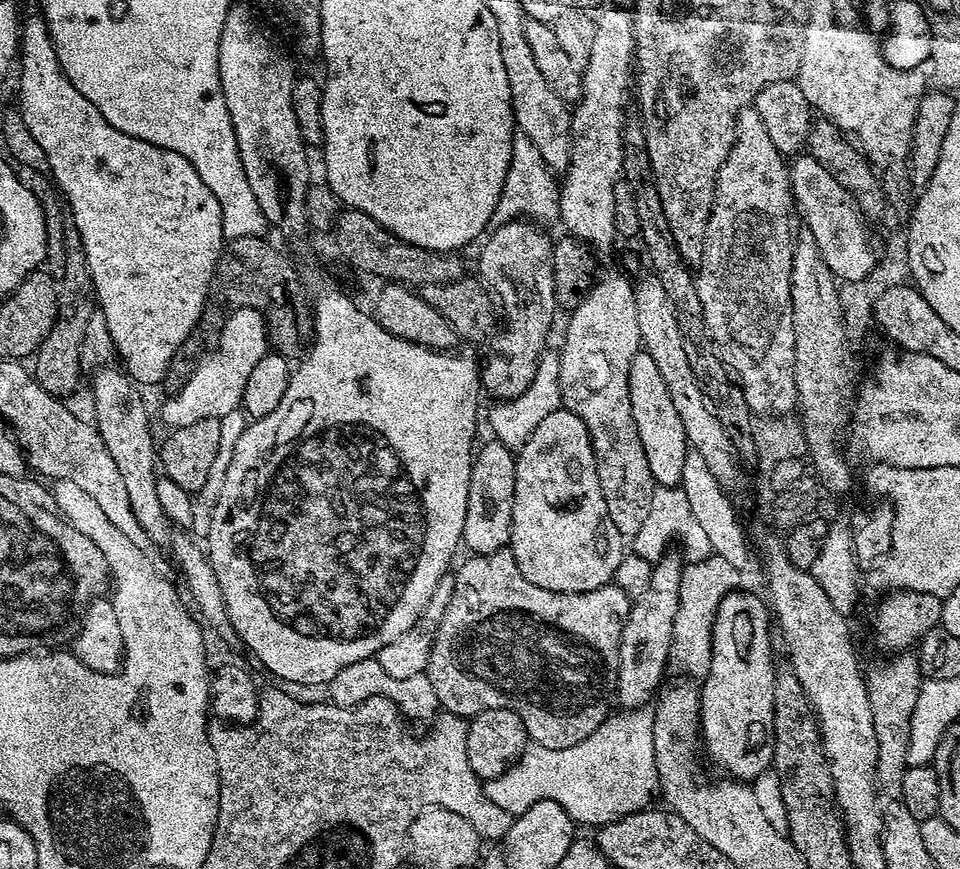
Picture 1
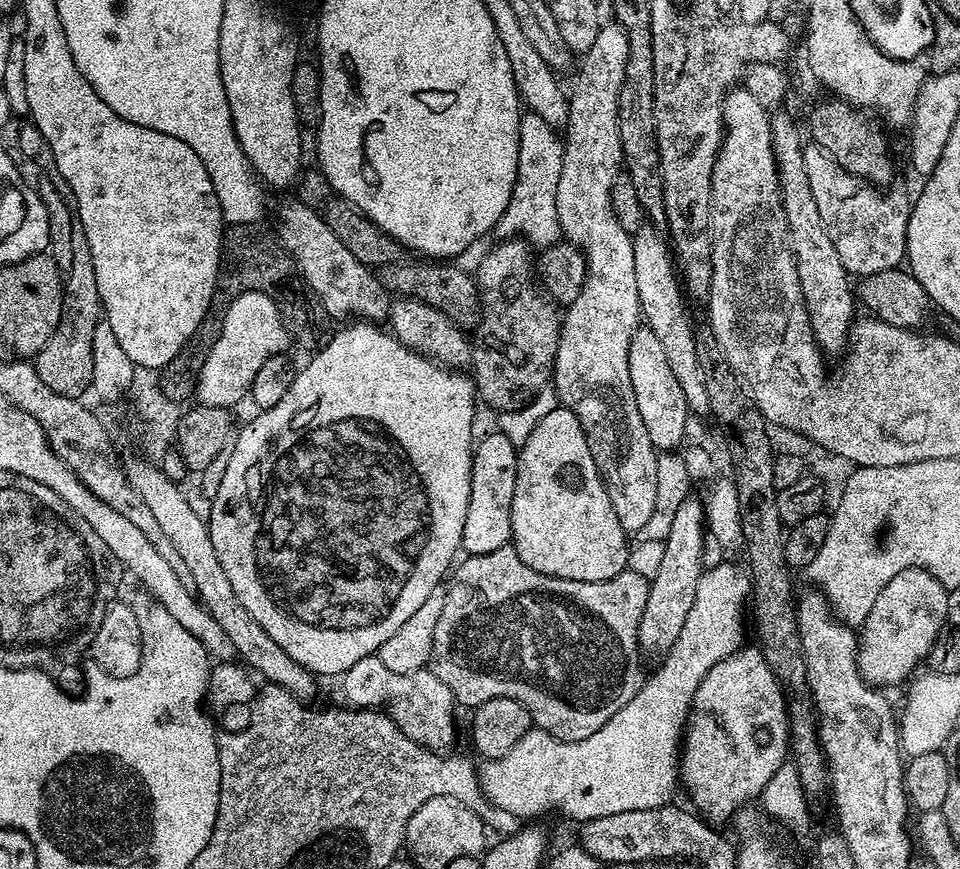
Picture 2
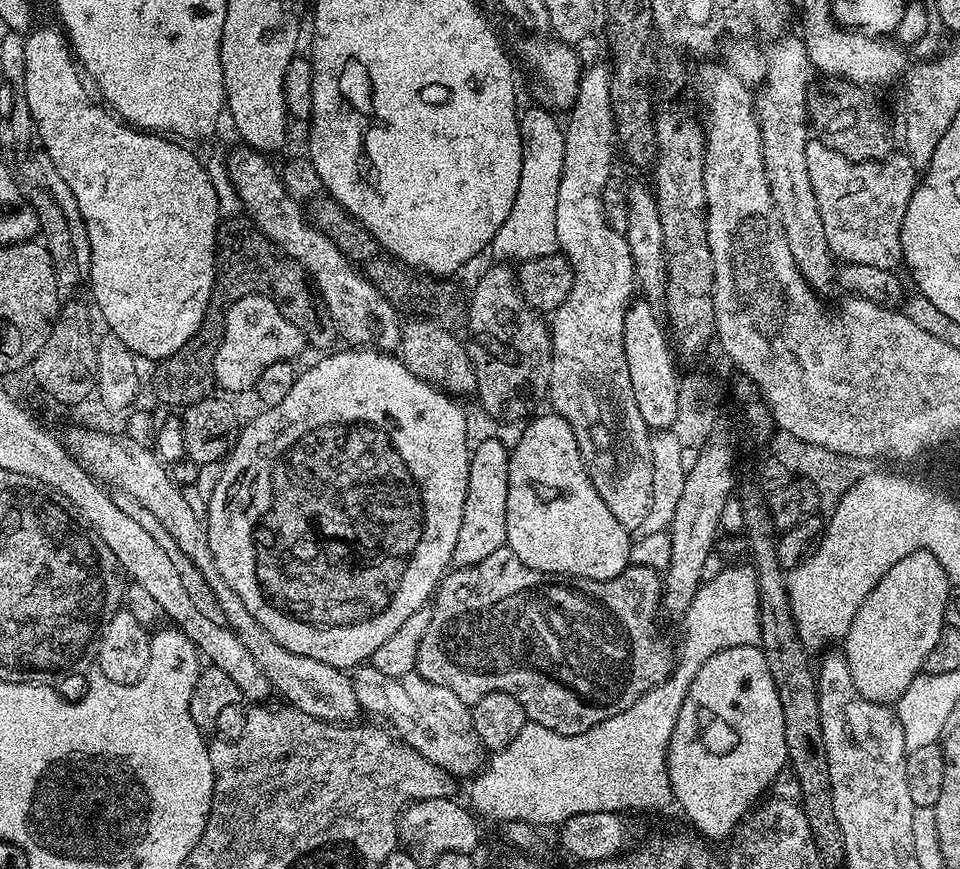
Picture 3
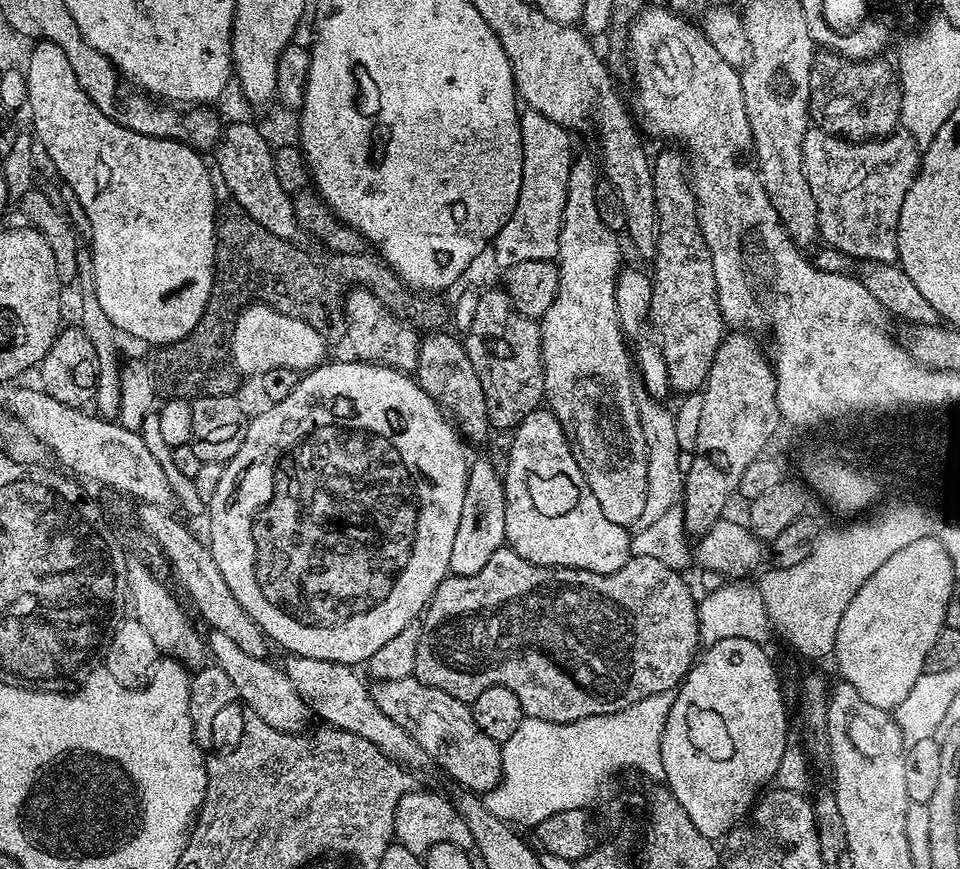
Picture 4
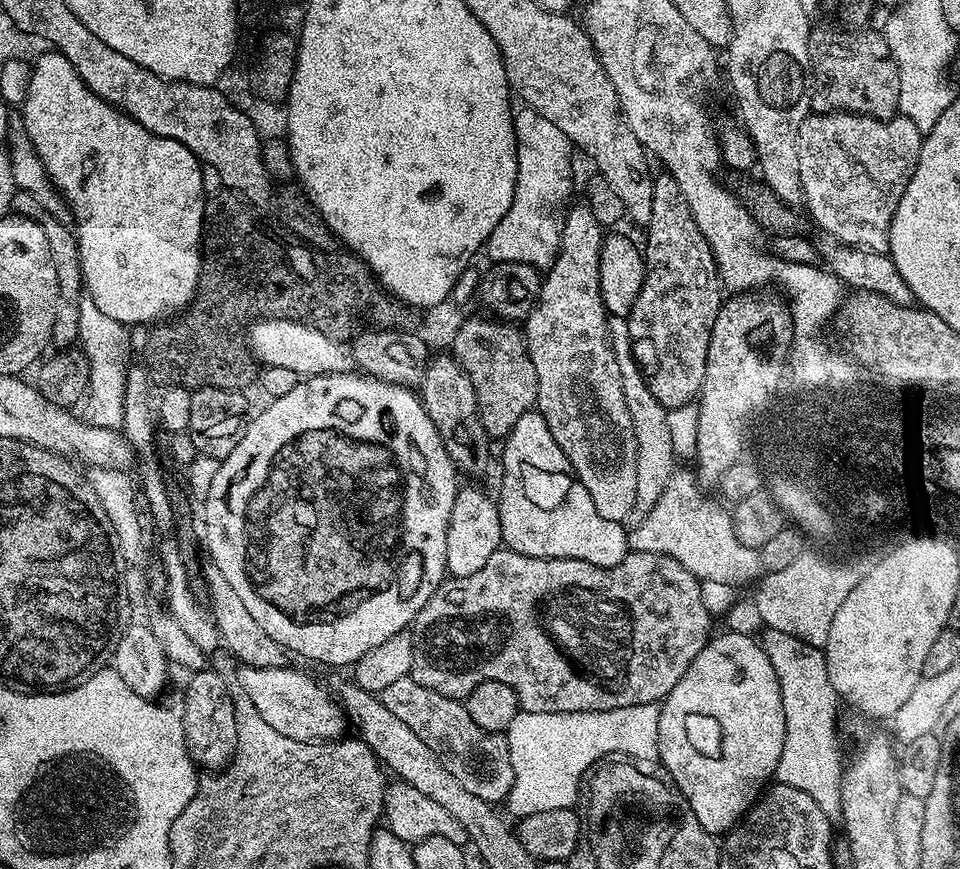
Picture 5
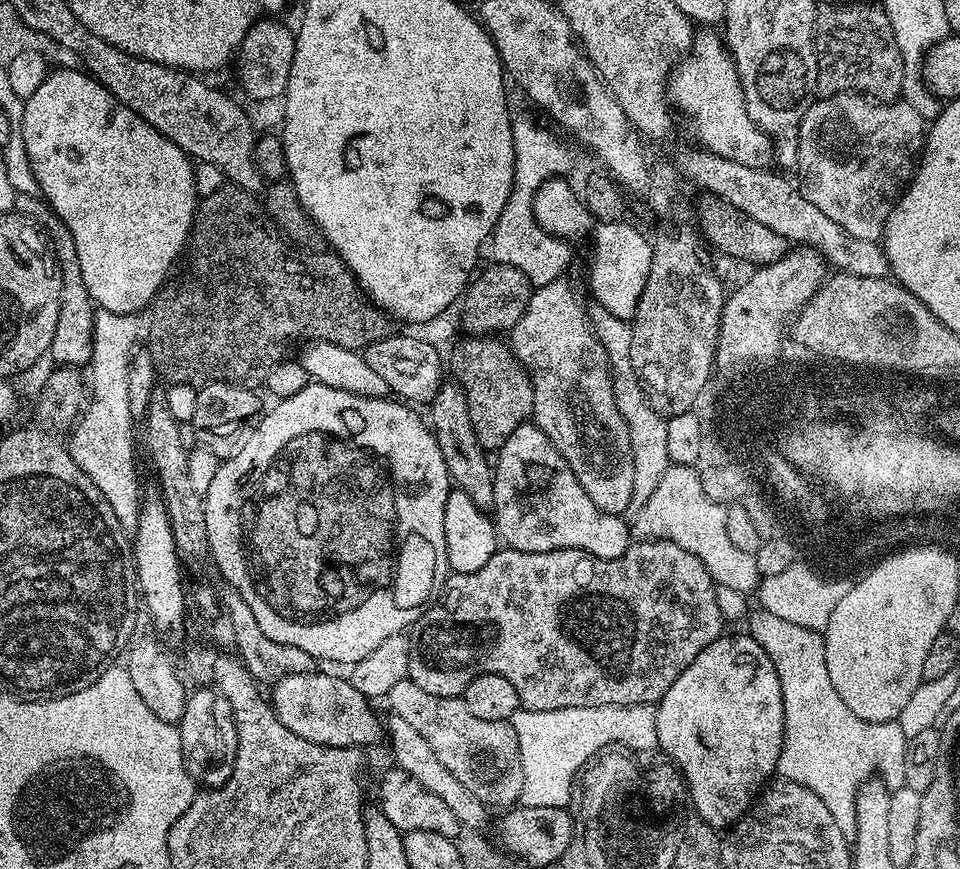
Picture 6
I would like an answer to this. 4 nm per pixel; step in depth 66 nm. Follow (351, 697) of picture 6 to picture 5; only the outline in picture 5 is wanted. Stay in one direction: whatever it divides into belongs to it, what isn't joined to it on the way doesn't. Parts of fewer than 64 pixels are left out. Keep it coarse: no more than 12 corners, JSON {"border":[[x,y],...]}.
{"border":[[239,669],[239,687],[278,734],[345,735],[346,713],[314,677]]}

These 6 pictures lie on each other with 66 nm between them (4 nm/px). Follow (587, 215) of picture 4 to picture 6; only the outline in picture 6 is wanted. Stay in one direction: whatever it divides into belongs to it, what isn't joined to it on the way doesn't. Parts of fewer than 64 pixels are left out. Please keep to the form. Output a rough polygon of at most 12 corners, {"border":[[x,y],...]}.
{"border":[[561,278],[510,329],[531,419],[598,510],[629,511],[630,432]]}

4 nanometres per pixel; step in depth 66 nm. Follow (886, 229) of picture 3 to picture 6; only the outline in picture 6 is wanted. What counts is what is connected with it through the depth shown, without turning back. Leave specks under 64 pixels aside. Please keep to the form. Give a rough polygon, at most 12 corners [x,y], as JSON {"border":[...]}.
{"border":[[903,98],[813,99],[805,198],[879,241],[924,151]]}

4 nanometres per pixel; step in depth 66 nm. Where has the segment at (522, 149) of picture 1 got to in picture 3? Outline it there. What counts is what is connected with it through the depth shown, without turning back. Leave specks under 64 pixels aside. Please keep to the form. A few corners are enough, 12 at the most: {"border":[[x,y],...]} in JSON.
{"border":[[544,108],[519,113],[514,206],[490,252],[523,262],[558,251],[564,129]]}

